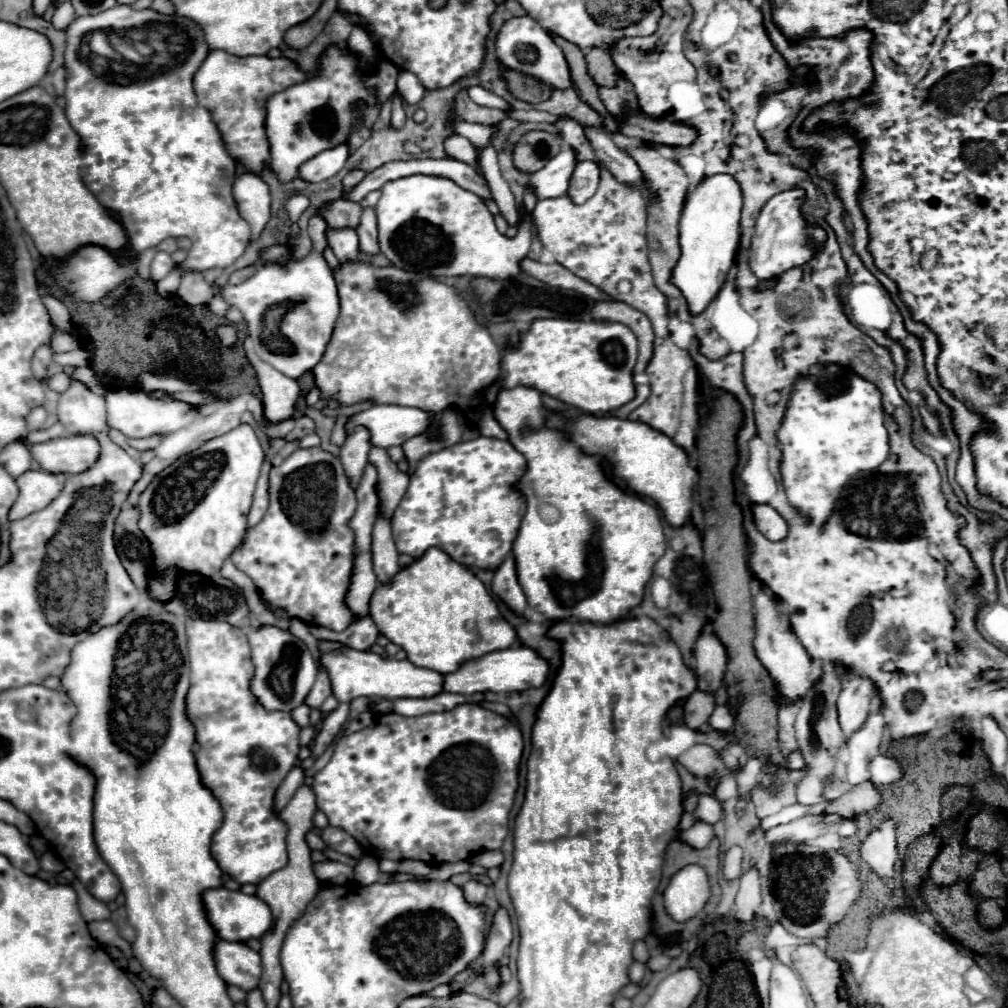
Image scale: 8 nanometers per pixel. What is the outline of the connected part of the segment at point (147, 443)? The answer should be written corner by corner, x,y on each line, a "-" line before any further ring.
150,436
150,438
142,438
142,440
128,440
130,446
134,446
136,450
150,450
154,446
158,446
158,442
162,440
162,436

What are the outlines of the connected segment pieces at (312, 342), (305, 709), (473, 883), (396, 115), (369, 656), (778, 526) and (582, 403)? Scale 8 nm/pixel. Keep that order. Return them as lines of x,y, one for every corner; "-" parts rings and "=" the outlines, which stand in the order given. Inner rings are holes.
312,216
312,218
310,218
310,226
308,226
308,230
320,230
320,236
314,238
314,248
312,248
312,252
310,252
306,258
302,258
302,260
294,260
294,262
286,262
286,264
276,264
276,262
264,262
264,264
258,264
258,266
256,266
256,272
254,272
248,280
244,280
244,282
238,284
238,286
226,286
224,292
222,292
222,298
224,298
228,304
236,306
236,308
242,312
244,320
248,322
248,332
250,332
250,336
252,336
252,340
254,340
254,352
258,354
258,358
264,360
266,364
274,366
276,370
280,370
280,372
286,374
288,378
294,378
294,380
298,380
304,372
310,372
310,370
322,360
322,356
324,356
324,352
326,352
326,346
328,346
328,342
330,342
334,324
336,324
336,320
338,320
338,316
340,316
340,298
338,298
336,280
334,280
334,274
332,274
332,268
330,268
328,262
324,260
324,248
328,246
328,240
326,240
328,222
326,222
322,216
-
282,304
286,304
288,310
274,310
274,308
278,308
278,306
282,306
=
300,704
298,708
292,710
292,718
294,718
302,728
308,726
308,722
310,722
310,706
308,706
308,704
=
468,880
468,882
462,886
462,890
464,890
464,894
466,894
466,900
468,900
468,902
474,902
474,904
484,902
486,886
484,886
482,882
478,882
478,880
=
400,96
392,98
392,122
394,122
394,126
402,126
406,122
406,112
402,108
402,98
=
342,648
338,652
322,654
322,666
332,680
334,696
340,702
350,702
358,696
368,698
432,698
444,690
444,674
428,668
418,668
408,660
382,658
370,650
352,650
=
756,504
752,508
754,520
758,524
758,530
768,538
768,540
782,540
788,534
788,524
786,520
768,504
=
542,318
542,320
534,320
530,324
530,330
526,330
522,336
520,336
520,344
516,350
508,348
508,352
504,354
502,358
502,370
506,372
506,376
502,378
502,386
518,386
518,382
526,382
526,386
534,386
536,390
544,392
544,394
550,394
558,400
562,400
564,404
568,406
576,406
584,412
590,412
590,414
598,414
598,412
612,412
612,410
618,410
620,406
628,404
630,400
634,400
636,396
636,388
634,388
634,380
632,380
632,370
634,370
634,364
636,364
636,338
634,334
630,334
630,330
626,330
626,326
622,324
606,324
606,322
582,322
582,320
560,320
560,318

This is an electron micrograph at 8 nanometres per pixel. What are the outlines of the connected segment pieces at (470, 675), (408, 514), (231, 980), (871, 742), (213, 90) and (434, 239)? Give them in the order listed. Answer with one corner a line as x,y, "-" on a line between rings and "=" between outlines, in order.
518,646
518,648
506,648
506,650
494,650
474,662
466,662
462,670
456,670
454,674
446,676
446,692
458,692
458,694
474,694
474,692
522,692
528,688
540,688
548,678
550,666
544,658
538,656
534,648
=
480,436
470,442
458,442
440,452
424,456
418,462
414,474
410,476
406,494
392,516
392,534
398,552
410,554
416,560
428,548
436,546
468,568
498,566
510,554
522,514
526,512
526,496
516,490
516,484
520,482
524,472
526,458
508,440
486,436
=
218,940
214,948
214,958
220,976
228,984
238,986
244,992
250,992
258,986
258,978
262,974
260,954
250,950
246,944
=
880,710
870,712
864,726
846,740
840,758
846,766
846,780
850,784
862,784
870,778
868,762
880,752
880,738
884,732
884,724
886,722
=
212,50
206,62
198,68
194,76
194,90
198,102
210,112
228,154
244,166
246,172
262,174
270,164
270,142
266,136
266,102
276,92
288,86
306,82
310,78
296,62
280,56
232,56
224,50
=
412,174
408,178
390,180
380,188
382,196
376,204
378,216
378,242
382,254
398,268
408,272
420,272
430,276
482,276
492,280
514,278
522,272
520,262
528,256
532,234
530,220
524,220
518,234
508,238
496,230
494,216
486,208
484,200
470,190
460,188
448,178

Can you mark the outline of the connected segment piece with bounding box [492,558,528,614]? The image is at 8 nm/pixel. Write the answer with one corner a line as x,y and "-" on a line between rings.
508,558
502,562
502,566
494,572
494,582
492,582
492,590
496,596
500,596
508,608
512,608
516,614
524,614
526,612
526,596
522,594
522,588
518,584
516,578
516,566
514,566
514,558

